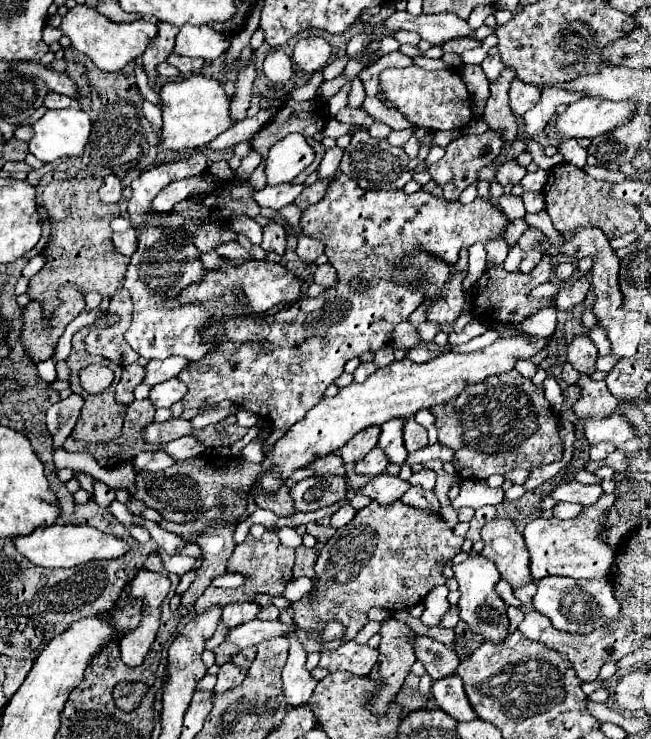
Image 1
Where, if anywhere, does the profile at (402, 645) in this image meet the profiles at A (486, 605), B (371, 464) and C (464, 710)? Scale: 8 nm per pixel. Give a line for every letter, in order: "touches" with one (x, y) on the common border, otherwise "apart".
A: apart
B: apart
C: apart

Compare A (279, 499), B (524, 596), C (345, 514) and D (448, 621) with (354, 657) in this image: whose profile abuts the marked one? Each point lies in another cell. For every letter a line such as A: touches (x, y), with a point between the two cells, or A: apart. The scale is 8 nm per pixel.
A: apart
B: apart
C: apart
D: apart

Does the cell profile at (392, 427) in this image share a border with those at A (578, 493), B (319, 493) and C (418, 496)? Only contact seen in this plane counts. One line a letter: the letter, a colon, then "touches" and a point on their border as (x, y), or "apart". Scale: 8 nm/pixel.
A: apart
B: apart
C: apart

